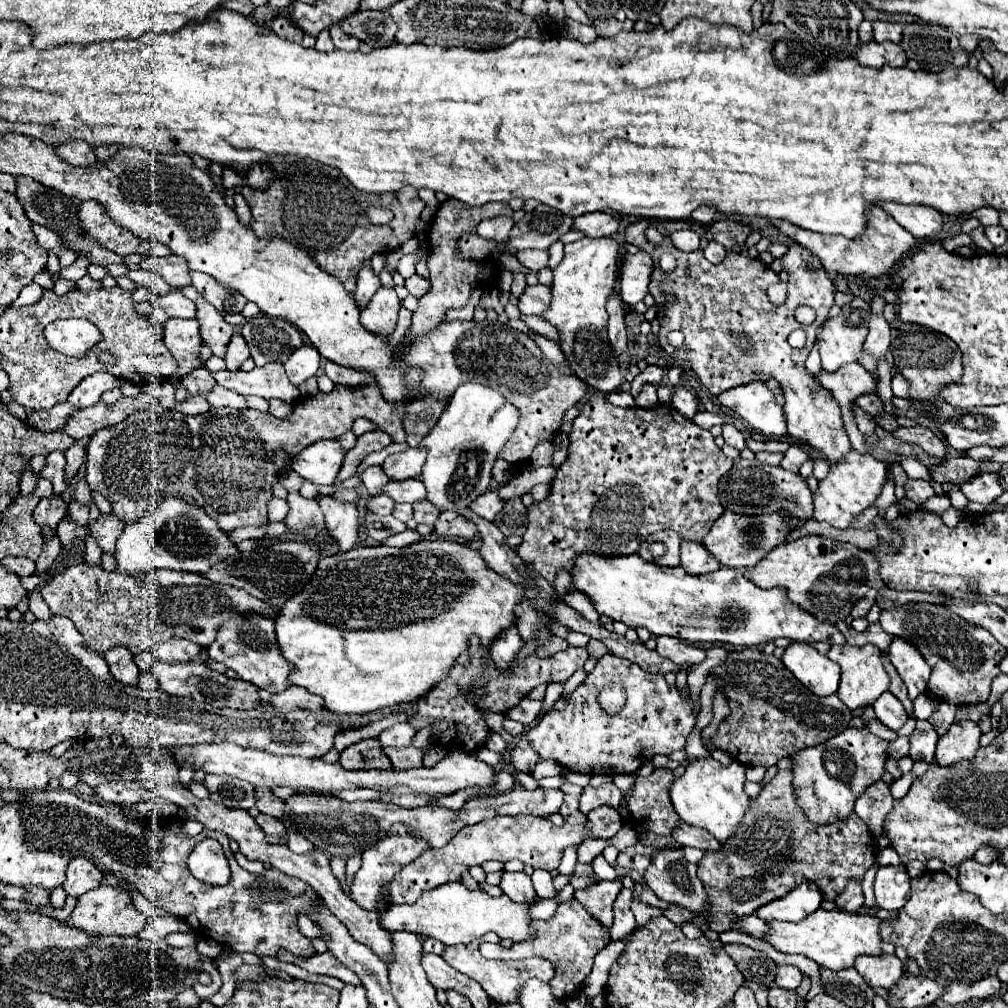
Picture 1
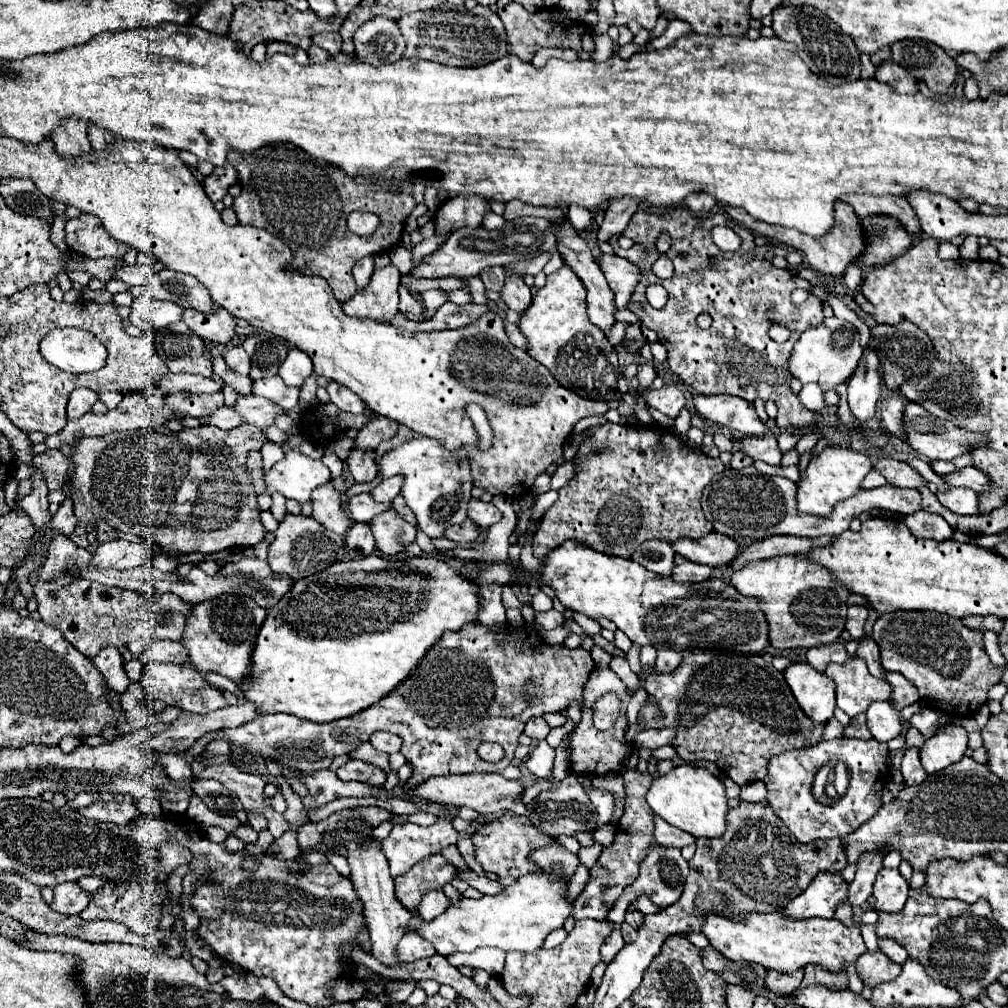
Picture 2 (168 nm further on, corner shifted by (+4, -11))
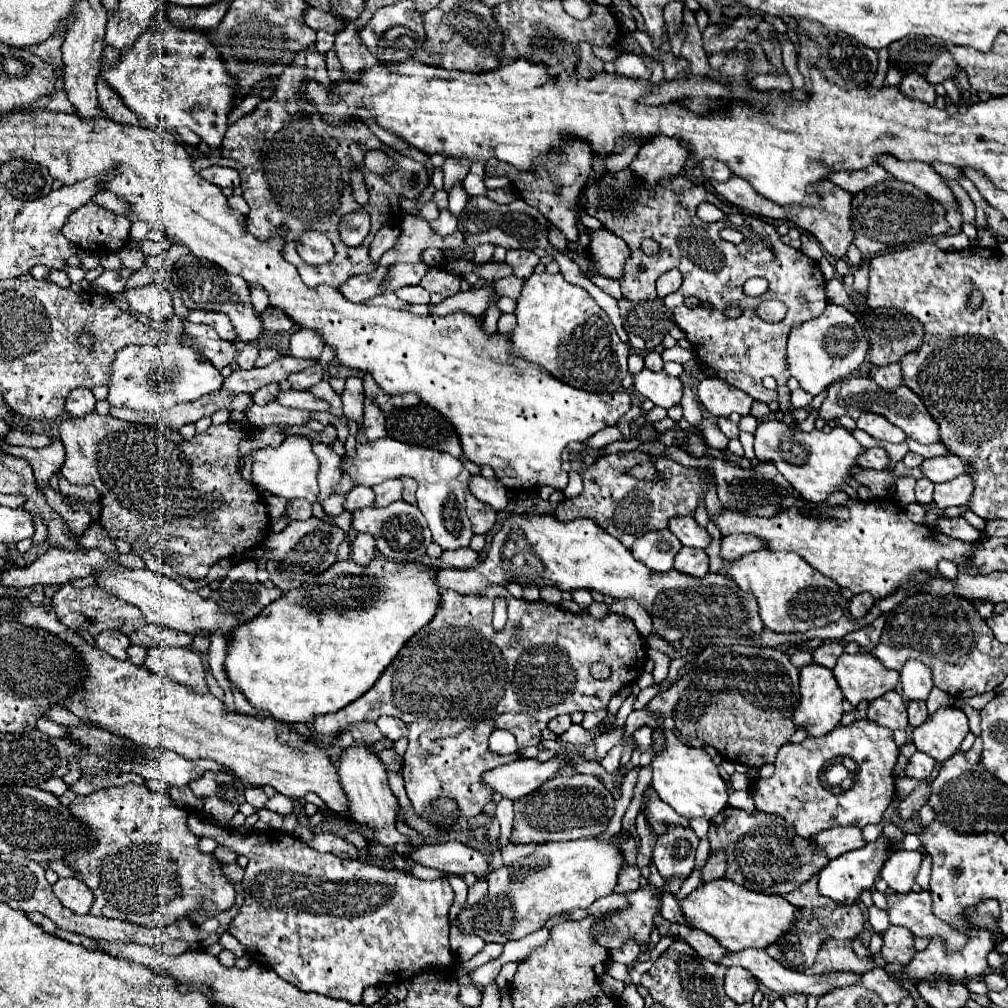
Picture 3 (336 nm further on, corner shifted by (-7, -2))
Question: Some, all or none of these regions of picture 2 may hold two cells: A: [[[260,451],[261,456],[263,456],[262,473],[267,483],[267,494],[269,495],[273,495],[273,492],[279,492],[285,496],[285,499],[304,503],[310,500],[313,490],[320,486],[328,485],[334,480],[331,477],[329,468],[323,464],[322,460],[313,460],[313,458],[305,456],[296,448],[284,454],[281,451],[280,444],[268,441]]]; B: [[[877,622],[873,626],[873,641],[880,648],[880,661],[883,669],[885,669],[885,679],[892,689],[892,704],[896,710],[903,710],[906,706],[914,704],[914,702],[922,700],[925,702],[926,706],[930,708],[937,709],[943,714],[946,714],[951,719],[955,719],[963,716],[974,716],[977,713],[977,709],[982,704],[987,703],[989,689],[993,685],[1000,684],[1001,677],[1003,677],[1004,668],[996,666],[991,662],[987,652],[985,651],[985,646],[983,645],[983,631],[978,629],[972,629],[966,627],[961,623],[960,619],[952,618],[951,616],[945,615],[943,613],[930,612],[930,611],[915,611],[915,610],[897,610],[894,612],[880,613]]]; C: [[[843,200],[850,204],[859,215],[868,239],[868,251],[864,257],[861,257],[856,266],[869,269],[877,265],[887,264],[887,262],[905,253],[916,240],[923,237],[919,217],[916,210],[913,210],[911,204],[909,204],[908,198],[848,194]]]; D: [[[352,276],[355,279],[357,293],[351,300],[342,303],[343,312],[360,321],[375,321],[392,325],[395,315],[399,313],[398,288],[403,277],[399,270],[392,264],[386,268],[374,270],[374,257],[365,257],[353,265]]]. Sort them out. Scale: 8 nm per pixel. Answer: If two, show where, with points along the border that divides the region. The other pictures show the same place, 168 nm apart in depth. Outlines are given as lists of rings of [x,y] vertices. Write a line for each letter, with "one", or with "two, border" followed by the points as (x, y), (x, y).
A: two, border (285, 454), (274, 466), (264, 475)
B: two, border (886, 671), (893, 670), (901, 673), (917, 689), (921, 699)
C: two, border (860, 218), (866, 216), (888, 216), (893, 218), (911, 235), (922, 235)
D: two, border (374, 270), (365, 288), (357, 292)

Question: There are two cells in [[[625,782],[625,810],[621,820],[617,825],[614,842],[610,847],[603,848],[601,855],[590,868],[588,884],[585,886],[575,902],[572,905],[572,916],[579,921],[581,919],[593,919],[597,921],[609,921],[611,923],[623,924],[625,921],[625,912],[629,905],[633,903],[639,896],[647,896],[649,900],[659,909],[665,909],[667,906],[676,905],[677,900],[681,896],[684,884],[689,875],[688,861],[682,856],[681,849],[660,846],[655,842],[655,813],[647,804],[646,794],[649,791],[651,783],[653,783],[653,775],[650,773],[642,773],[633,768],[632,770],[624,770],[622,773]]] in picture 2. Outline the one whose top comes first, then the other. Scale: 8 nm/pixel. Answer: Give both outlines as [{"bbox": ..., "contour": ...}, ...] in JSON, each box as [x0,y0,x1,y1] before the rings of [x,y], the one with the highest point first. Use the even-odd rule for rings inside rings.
[{"bbox":[572,768,655,921],"contour":[[[633,768],[622,773],[625,782],[625,810],[617,825],[614,842],[610,847],[603,848],[601,855],[590,868],[588,884],[585,886],[572,905],[572,916],[579,921],[581,919],[593,919],[607,921],[609,912],[619,899],[623,890],[635,882],[641,861],[647,857],[649,847],[655,845],[655,813],[647,804],[646,794],[653,783],[653,775],[642,773]]]},{"bbox":[607,843,689,924],"contour":[[[657,843],[650,846],[647,857],[641,861],[640,871],[635,882],[623,890],[623,893],[614,904],[613,909],[609,912],[607,921],[623,924],[625,921],[625,912],[628,910],[629,905],[633,903],[636,898],[639,898],[639,896],[647,896],[659,909],[676,905],[677,900],[679,900],[683,892],[689,871],[688,861],[683,858],[681,849],[660,846]]]}]

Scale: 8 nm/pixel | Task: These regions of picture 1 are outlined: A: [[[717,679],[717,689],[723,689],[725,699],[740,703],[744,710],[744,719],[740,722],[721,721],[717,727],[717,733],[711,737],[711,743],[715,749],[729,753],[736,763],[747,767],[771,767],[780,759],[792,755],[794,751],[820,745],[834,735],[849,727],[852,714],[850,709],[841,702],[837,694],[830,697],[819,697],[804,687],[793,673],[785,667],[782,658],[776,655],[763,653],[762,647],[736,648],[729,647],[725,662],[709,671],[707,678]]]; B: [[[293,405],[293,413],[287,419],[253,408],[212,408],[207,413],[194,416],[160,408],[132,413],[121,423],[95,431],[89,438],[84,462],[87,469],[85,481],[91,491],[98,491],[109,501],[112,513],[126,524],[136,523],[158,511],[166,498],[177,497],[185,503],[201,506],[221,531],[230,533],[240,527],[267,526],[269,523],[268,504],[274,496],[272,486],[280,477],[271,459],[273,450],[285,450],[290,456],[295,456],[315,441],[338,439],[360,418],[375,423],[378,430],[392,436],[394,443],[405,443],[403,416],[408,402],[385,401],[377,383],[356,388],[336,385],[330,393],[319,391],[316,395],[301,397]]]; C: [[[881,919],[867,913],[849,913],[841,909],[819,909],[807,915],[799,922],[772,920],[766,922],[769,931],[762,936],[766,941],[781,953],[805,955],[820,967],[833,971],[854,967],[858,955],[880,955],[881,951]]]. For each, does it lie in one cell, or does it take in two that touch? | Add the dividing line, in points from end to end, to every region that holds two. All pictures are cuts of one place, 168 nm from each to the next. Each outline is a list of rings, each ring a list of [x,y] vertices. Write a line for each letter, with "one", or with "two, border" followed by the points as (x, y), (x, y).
A: one
B: one
C: one

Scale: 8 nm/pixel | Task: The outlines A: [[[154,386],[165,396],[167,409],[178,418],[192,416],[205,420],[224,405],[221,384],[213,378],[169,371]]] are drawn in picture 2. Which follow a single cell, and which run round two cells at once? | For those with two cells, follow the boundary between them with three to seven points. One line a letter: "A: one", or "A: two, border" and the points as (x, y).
A: two, border (221, 392), (192, 393), (181, 390), (170, 393), (165, 397)

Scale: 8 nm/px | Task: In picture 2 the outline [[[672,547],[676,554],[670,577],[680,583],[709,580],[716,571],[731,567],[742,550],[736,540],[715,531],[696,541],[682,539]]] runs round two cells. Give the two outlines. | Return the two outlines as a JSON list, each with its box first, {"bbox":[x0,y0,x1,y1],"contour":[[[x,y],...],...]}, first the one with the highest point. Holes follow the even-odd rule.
[{"bbox":[672,532,741,571],"contour":[[[710,532],[696,541],[682,539],[672,544],[675,553],[701,565],[711,566],[715,571],[731,567],[741,553],[741,546],[731,537]]]},{"bbox":[670,553,716,583],"contour":[[[676,553],[674,556],[674,568],[670,577],[675,582],[698,583],[709,580],[715,574],[716,571],[711,566],[691,562],[689,559]]]}]

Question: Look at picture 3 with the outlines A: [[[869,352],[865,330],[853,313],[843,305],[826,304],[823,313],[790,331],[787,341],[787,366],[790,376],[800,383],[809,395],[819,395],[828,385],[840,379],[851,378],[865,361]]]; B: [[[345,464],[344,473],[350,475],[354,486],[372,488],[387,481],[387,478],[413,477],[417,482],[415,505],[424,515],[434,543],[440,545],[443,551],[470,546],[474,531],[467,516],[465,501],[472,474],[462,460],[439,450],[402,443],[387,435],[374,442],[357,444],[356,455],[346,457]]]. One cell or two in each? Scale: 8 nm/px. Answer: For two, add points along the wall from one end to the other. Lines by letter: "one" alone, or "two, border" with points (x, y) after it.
A: one
B: one

